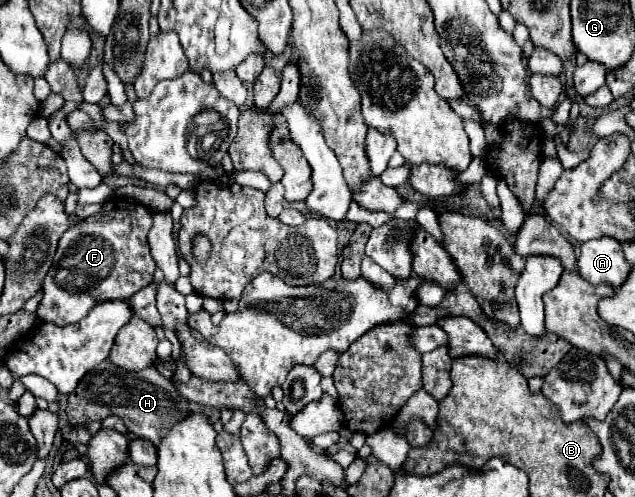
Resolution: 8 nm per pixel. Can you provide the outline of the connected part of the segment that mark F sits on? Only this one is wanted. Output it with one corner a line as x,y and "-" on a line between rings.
113,198
103,204
99,214
69,228
61,236
53,264
45,276
37,318
57,326
75,324
87,316
95,304
119,298
129,300
143,284
149,284
157,268
147,248
151,224
153,214
147,212
143,204

